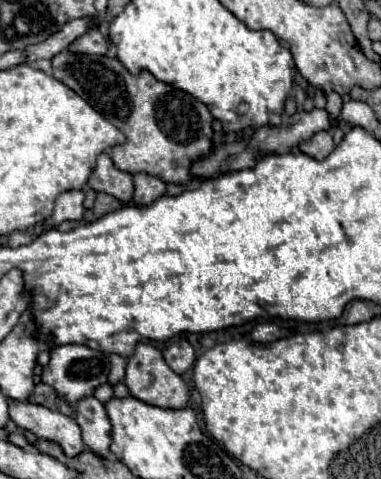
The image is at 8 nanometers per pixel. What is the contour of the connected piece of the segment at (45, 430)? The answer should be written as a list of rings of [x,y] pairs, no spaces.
[[[19,400],[9,402],[9,416],[19,428],[33,432],[37,438],[57,442],[67,456],[77,456],[85,448],[81,428],[71,416]]]

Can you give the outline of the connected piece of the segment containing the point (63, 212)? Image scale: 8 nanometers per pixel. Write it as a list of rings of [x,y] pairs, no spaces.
[[[69,190],[69,192],[63,192],[57,202],[55,202],[55,210],[53,210],[53,222],[55,224],[61,224],[65,220],[83,220],[83,200],[85,200],[85,194],[83,190]]]

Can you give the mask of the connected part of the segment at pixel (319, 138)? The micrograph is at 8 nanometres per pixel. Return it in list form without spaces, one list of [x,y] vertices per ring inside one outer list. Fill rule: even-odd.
[[[317,132],[311,140],[305,140],[299,144],[299,150],[309,154],[315,160],[323,160],[333,148],[335,148],[335,144],[333,144],[333,138],[329,132]]]

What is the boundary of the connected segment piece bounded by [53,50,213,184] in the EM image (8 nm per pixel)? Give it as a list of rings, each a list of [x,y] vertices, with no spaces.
[[[59,52],[53,58],[53,76],[87,100],[125,134],[125,142],[111,148],[111,160],[123,172],[147,172],[165,182],[187,184],[189,166],[211,150],[213,116],[191,94],[159,82],[149,72],[131,74],[117,58],[99,54]]]

